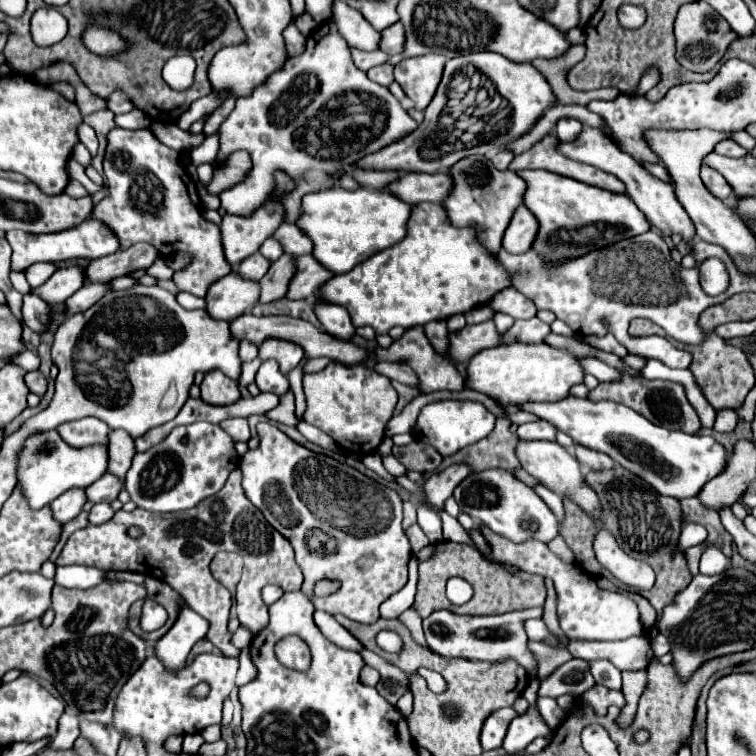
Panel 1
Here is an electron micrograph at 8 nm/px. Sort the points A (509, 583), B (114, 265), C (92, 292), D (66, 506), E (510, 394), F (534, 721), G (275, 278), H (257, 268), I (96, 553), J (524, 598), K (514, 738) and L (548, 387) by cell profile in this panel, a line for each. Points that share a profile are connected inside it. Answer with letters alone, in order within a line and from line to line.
A J
B
C
D
E L
F K
G
H
I

